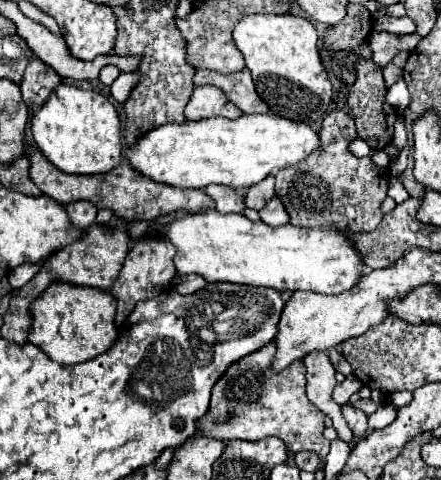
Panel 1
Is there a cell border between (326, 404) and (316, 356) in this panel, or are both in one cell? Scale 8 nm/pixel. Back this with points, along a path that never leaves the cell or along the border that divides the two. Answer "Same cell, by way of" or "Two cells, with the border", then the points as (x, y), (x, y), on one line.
Same cell, by way of (323, 381)

